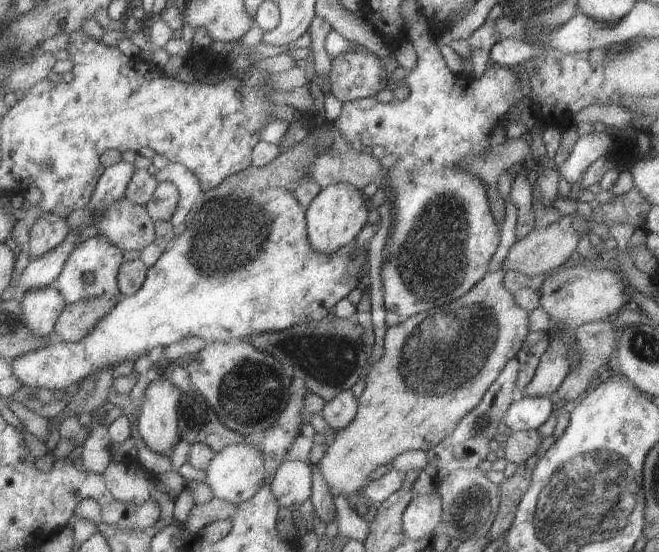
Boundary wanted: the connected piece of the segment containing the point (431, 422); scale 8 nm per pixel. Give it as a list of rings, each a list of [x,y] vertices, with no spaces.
[[[503,270],[487,272],[483,278],[459,298],[440,307],[402,318],[396,326],[387,327],[383,353],[374,360],[368,352],[363,361],[369,370],[365,374],[364,389],[357,399],[353,422],[343,430],[336,430],[333,442],[327,445],[325,456],[318,460],[319,472],[329,491],[337,496],[361,493],[369,484],[369,474],[395,456],[411,450],[427,451],[449,436],[460,418],[473,410],[483,393],[509,359],[513,359],[525,336],[529,334],[527,310],[515,304],[511,292],[503,288]]]

